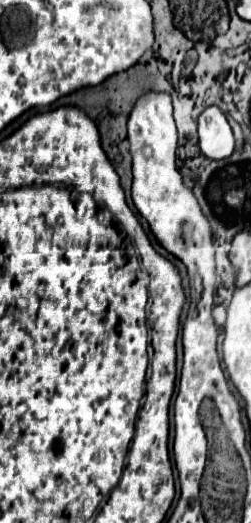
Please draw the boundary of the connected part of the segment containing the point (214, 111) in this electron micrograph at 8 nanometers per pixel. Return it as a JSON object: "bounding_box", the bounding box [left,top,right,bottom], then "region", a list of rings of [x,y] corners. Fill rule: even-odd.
{"bounding_box":[199,107,235,161],"region":[[[207,107],[199,117],[199,147],[213,161],[227,159],[235,149],[235,137],[225,113],[219,107]]]}

